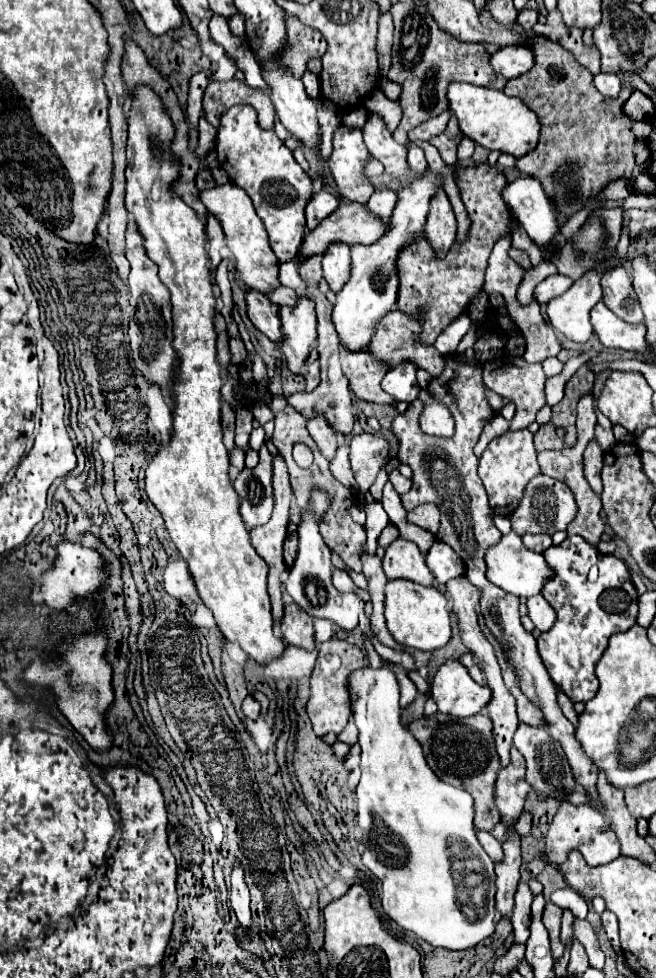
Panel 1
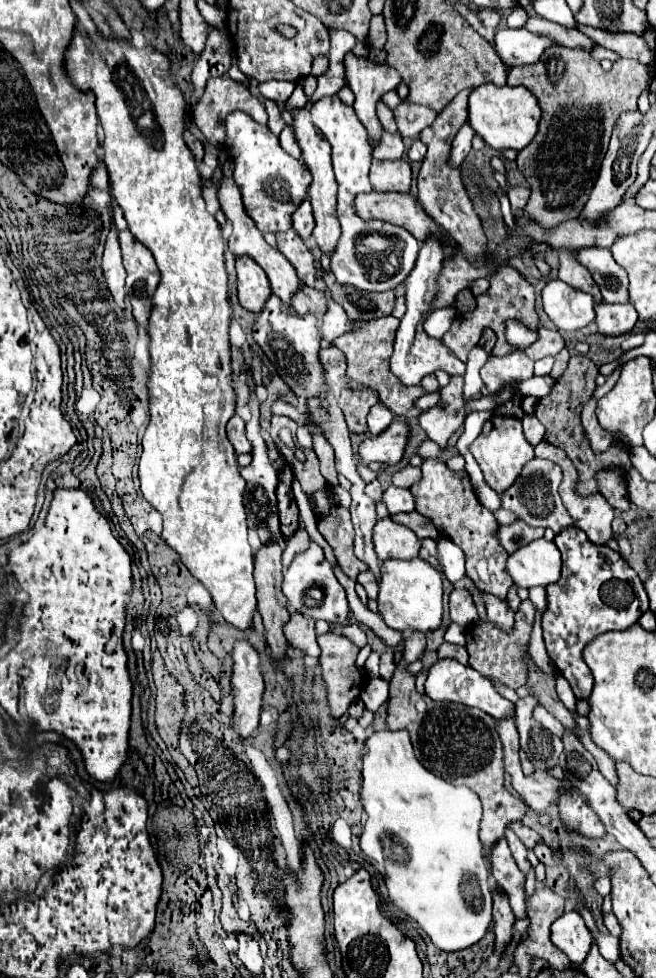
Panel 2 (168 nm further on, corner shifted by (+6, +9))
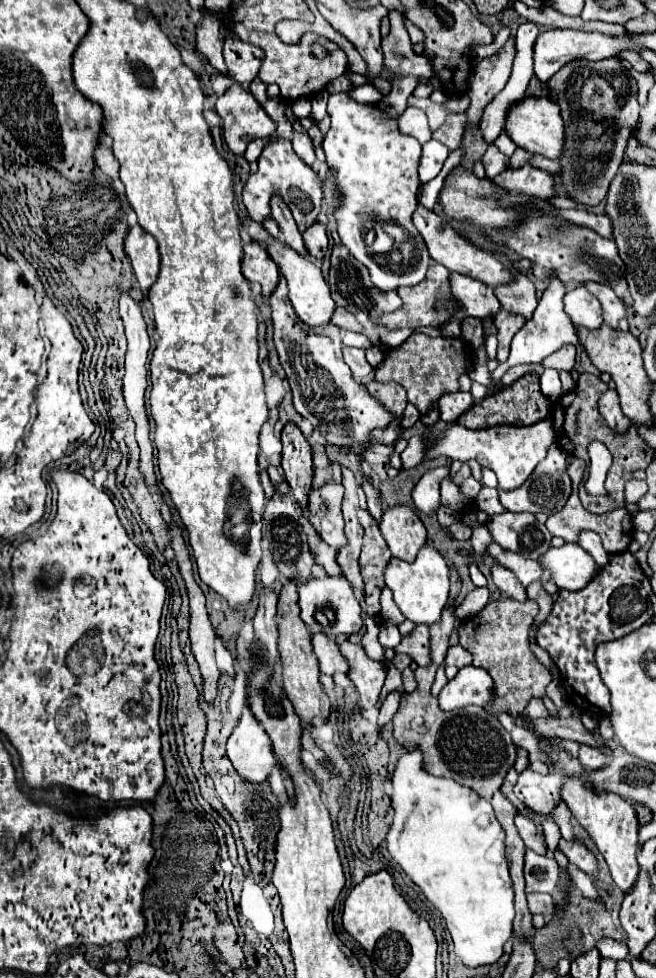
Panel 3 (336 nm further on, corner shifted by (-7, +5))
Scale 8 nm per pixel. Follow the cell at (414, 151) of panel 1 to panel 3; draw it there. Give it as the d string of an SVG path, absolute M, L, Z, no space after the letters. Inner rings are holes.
M435 139L425 143L423 155L421 155L421 161L419 161L419 181L427 183L433 177L437 177L447 157L449 157L449 149L443 143L439 143Z

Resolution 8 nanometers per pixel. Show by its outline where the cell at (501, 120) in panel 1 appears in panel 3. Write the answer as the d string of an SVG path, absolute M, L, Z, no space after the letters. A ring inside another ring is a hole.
M523 97L519 103L515 103L515 107L511 107L511 111L507 111L507 125L503 129L517 147L529 151L531 155L543 155L547 159L557 159L561 155L563 119L557 103L553 103L549 97Z

